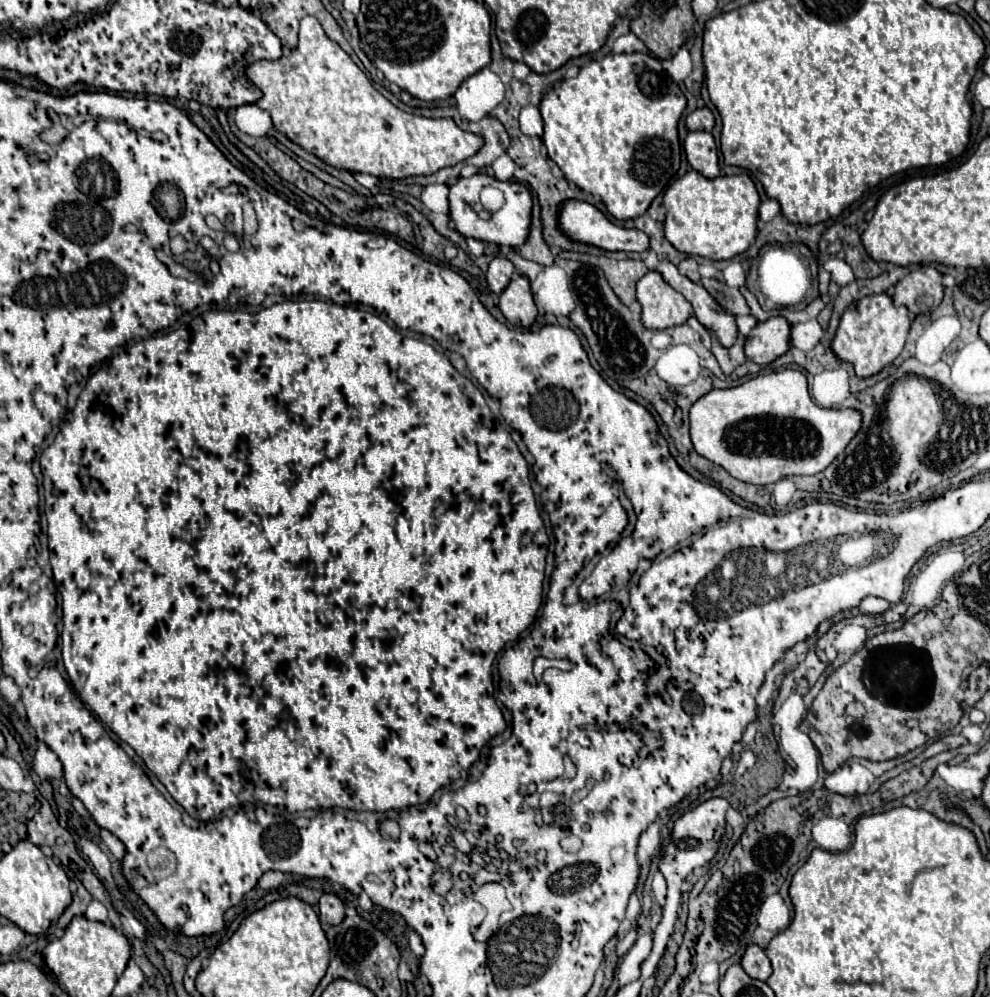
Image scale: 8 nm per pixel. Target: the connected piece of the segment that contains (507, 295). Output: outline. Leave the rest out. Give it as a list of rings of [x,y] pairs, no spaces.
[[[514,274],[508,288],[500,294],[500,310],[512,324],[522,324],[522,328],[530,328],[534,324],[538,310],[532,300],[528,278]]]

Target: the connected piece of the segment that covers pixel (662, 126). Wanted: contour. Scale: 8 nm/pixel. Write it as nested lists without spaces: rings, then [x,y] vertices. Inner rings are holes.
[[[634,52],[634,54],[608,54],[600,62],[590,62],[586,66],[582,66],[578,76],[564,80],[558,88],[552,88],[548,94],[544,94],[542,104],[540,104],[540,112],[542,112],[542,118],[544,118],[544,136],[542,136],[542,140],[544,140],[546,148],[548,148],[548,158],[558,164],[558,168],[566,176],[566,180],[574,182],[586,194],[600,196],[602,202],[606,204],[610,216],[614,216],[616,220],[634,220],[634,218],[642,216],[648,210],[652,200],[662,190],[668,188],[668,184],[674,180],[674,174],[680,168],[680,152],[682,150],[680,150],[680,140],[678,140],[678,120],[680,120],[684,108],[686,108],[686,96],[682,94],[678,84],[666,74],[666,70],[660,64],[660,60],[656,60],[650,54],[642,54],[642,52]]]

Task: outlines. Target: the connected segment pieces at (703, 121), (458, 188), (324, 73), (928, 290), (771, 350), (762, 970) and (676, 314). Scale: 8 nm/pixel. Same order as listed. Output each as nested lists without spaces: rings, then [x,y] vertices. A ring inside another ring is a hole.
[[[696,108],[692,114],[686,116],[688,130],[706,130],[714,128],[714,114],[708,108]]]
[[[476,174],[472,178],[460,178],[456,184],[450,186],[450,218],[456,226],[456,230],[466,238],[484,240],[498,246],[510,246],[518,248],[528,240],[530,234],[530,222],[532,222],[532,194],[530,190],[520,182],[502,182],[488,174]],[[484,186],[494,186],[504,192],[504,206],[492,214],[492,220],[482,220],[480,212],[484,210],[480,204],[480,190]]]
[[[304,16],[300,20],[300,42],[290,56],[282,56],[276,62],[258,60],[248,66],[246,76],[264,92],[264,98],[256,104],[270,112],[274,128],[306,152],[340,170],[364,172],[390,180],[430,176],[442,168],[464,162],[484,146],[484,138],[480,134],[460,130],[452,118],[424,118],[396,108],[370,84],[352,58],[338,44],[332,44],[328,36],[324,36],[324,30],[314,16]]]
[[[920,266],[894,286],[894,304],[906,306],[912,314],[928,314],[938,308],[944,296],[942,274],[934,266]]]
[[[784,316],[770,318],[752,328],[746,340],[746,356],[756,364],[768,364],[790,350],[790,324]]]
[[[748,946],[746,954],[742,958],[742,968],[748,972],[748,976],[756,980],[768,980],[772,974],[772,964],[766,952],[760,946]]]
[[[646,272],[636,284],[636,298],[642,306],[642,324],[652,330],[664,330],[684,324],[692,316],[690,302],[664,282],[660,272]]]

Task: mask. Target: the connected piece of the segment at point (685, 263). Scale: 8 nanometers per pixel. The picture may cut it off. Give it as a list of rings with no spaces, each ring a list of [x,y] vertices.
[[[686,258],[686,260],[682,260],[682,262],[678,264],[678,270],[680,270],[684,276],[688,276],[692,282],[700,282],[698,264],[696,264],[694,258]]]

